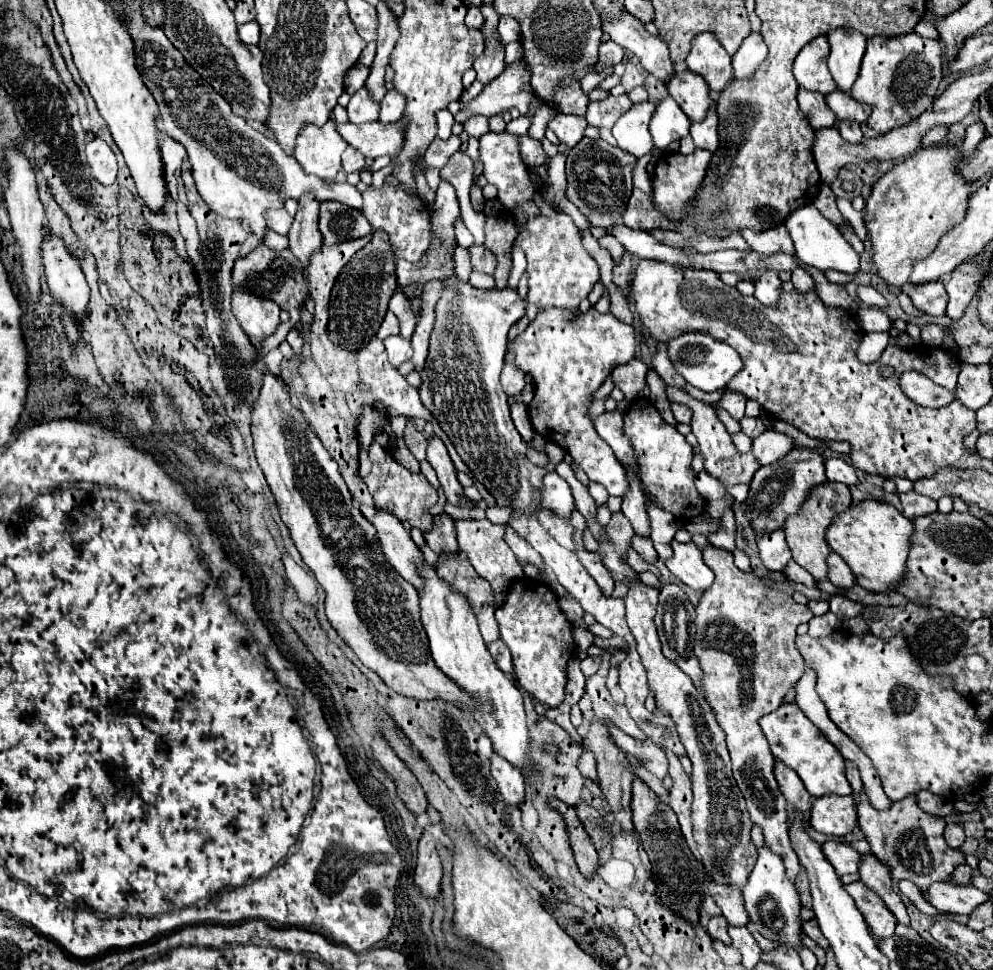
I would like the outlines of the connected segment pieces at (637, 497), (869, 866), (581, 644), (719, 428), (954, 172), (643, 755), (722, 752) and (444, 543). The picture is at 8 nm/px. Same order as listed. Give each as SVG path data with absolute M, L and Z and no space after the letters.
M625 468L625 472L627 472L627 480L629 480L629 490L623 496L621 510L629 518L635 534L649 536L651 534L651 524L649 524L649 516L647 516L647 508L645 508L643 488L637 480L635 468Z
M867 852L867 854L861 854L859 876L873 892L877 892L883 898L883 902L895 914L899 924L909 924L905 904L903 904L901 896L893 890L893 878L891 878L889 866L879 862L877 856L873 856L873 852Z
M577 627L573 630L573 640L578 651L586 652L589 646L593 644L593 634L585 632L581 627Z
M668 387L666 393L671 402L685 404L693 412L691 430L697 436L699 450L701 450L701 454L705 458L705 472L709 472L711 476L715 476L715 478L719 478L721 482L727 482L727 484L745 484L745 482L751 482L753 474L759 470L759 462L753 456L753 452L747 452L747 454L739 454L737 452L737 448L735 448L729 432L725 430L723 422L719 420L717 412L715 412L715 406L713 404L705 404L701 400L695 400L688 393L684 393L675 387Z
M955 144L923 146L913 156L895 164L889 172L885 172L873 186L873 192L865 202L865 224L867 232L871 234L871 244L875 250L873 260L877 272L887 284L901 288L913 272L913 262L927 258L933 252L935 244L939 244L941 236L949 232L955 224L959 224L959 220L963 220L967 202L971 198L971 182L967 182L961 176L957 168L959 160L963 160L963 152Z
M609 724L609 732L611 732L615 744L619 744L619 748L623 748L623 752L641 760L647 770L651 770L659 778L663 778L667 774L669 762L667 762L665 752L657 744L653 744L651 740L635 740L635 738L627 736L623 730L615 728L613 724Z
M633 584L625 596L625 602L627 602L627 624L637 640L637 652L647 670L649 688L655 694L657 708L671 716L677 734L685 746L685 752L693 762L691 822L701 862L713 882L729 886L745 886L751 868L755 866L757 848L749 836L751 818L745 808L743 794L739 792L731 774L731 760L725 744L725 732L717 724L703 692L697 690L693 680L677 664L667 660L661 652L661 642L653 622L659 604L659 590L645 584Z
M447 514L433 516L433 526L431 530L423 532L425 542L429 548L435 550L435 554L447 550L447 552L457 552L457 540L455 540L455 526L453 518Z

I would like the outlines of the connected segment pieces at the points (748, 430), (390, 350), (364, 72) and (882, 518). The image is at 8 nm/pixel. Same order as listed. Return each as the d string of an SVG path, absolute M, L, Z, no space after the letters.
M743 416L743 418L739 420L739 424L741 424L741 432L743 432L743 434L747 434L749 438L757 438L757 436L765 430L765 426L763 426L763 422L761 422L759 418Z
M389 336L389 338L385 338L383 342L385 342L387 354L389 354L389 360L391 360L393 366L403 364L405 360L411 360L411 356L413 356L411 340L407 340L407 338L403 338L403 336Z
M355 64L344 78L345 91L350 96L355 94L357 90L364 87L367 76L369 76L369 68L365 68L363 64Z
M865 498L857 504L851 504L849 510L833 518L831 526L827 526L825 540L829 548L847 562L861 588L871 592L883 592L893 590L893 586L903 580L907 572L905 560L909 552L911 532L913 522L905 518L897 508L887 502Z

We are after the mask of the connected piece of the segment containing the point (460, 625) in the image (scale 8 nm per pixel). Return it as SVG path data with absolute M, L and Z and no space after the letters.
M427 562L419 564L419 576L423 580L423 590L419 592L419 614L429 638L429 650L435 664L477 700L493 700L495 712L473 712L475 722L493 740L493 750L499 756L503 756L523 772L527 768L533 768L533 764L529 762L529 732L525 724L521 690L513 682L509 682L509 678L497 668L481 638L477 618L467 598L451 584L447 584L433 566L427 566Z

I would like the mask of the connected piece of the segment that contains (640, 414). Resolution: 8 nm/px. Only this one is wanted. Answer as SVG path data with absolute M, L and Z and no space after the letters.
M653 404L649 408L631 406L625 412L625 434L631 440L633 454L639 464L639 478L647 492L655 498L655 504L671 512L681 522L693 520L699 514L703 514L705 500L693 484L693 448L685 440L685 436L679 434L675 426L667 424Z

